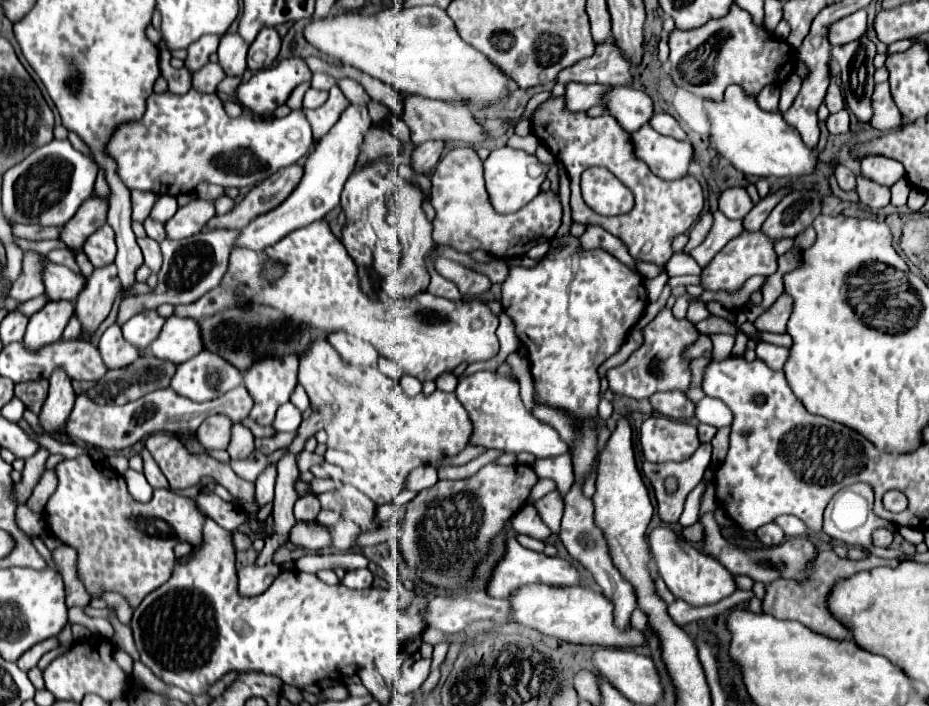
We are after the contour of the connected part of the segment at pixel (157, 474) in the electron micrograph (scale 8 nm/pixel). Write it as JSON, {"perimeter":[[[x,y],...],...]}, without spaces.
{"perimeter":[[[148,452],[142,454],[142,460],[144,460],[144,476],[146,476],[148,484],[154,488],[170,488],[166,476],[160,472],[158,464],[152,460],[152,456]]]}

